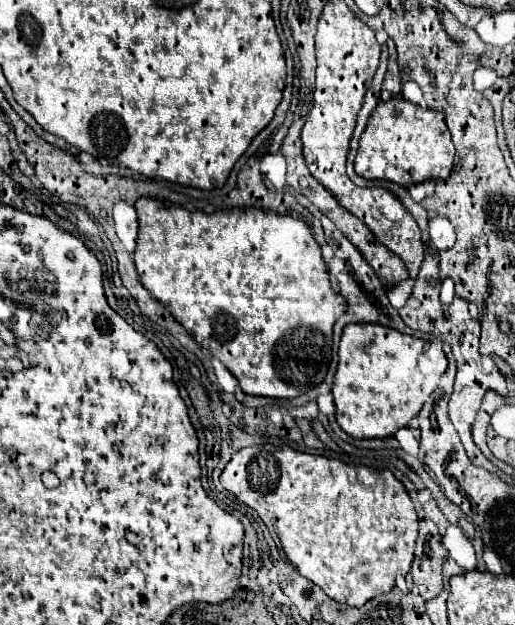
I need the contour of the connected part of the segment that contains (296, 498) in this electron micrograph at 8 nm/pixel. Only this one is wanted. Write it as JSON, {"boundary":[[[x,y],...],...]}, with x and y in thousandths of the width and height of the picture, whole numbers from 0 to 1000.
{"boundary":[[[489,712],[489,715],[474,715],[462,725],[454,725],[454,731],[447,734],[447,741],[466,741],[485,747],[485,760],[470,757],[470,750],[458,757],[458,750],[447,750],[447,744],[439,744],[443,750],[431,754],[427,760],[427,773],[435,776],[435,782],[443,782],[447,789],[454,789],[470,805],[478,805],[482,811],[489,811],[505,830],[517,837],[524,856],[532,862],[544,862],[548,869],[548,882],[555,885],[559,898],[575,907],[575,914],[583,914],[594,926],[602,926],[606,933],[614,933],[637,955],[652,958],[656,965],[680,968],[680,971],[703,971],[718,955],[734,955],[742,949],[753,949],[765,939],[765,926],[769,920],[788,920],[796,914],[796,904],[804,898],[804,869],[812,862],[812,824],[804,818],[800,798],[792,792],[792,786],[784,782],[784,776],[761,760],[761,754],[736,754],[711,746],[697,746],[678,741],[664,741],[652,734],[633,734],[625,728],[598,728],[598,725],[583,725],[559,712]]]}

